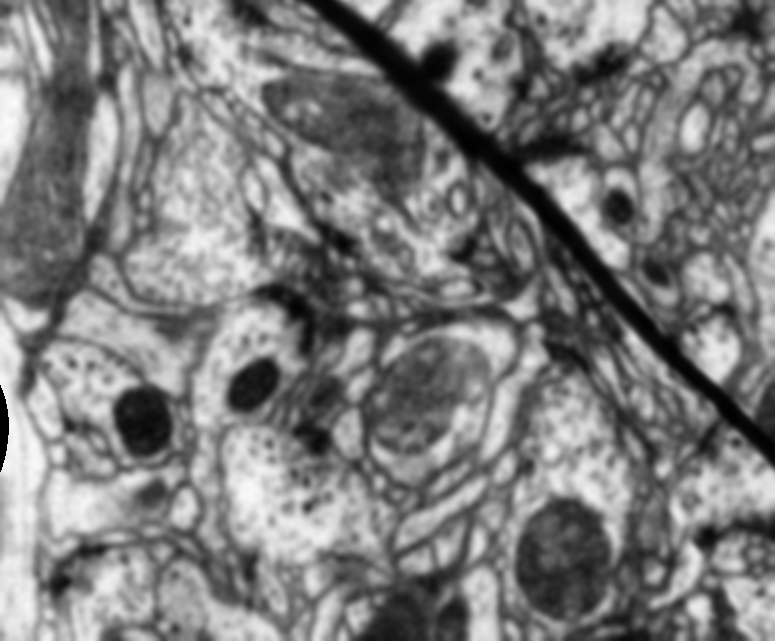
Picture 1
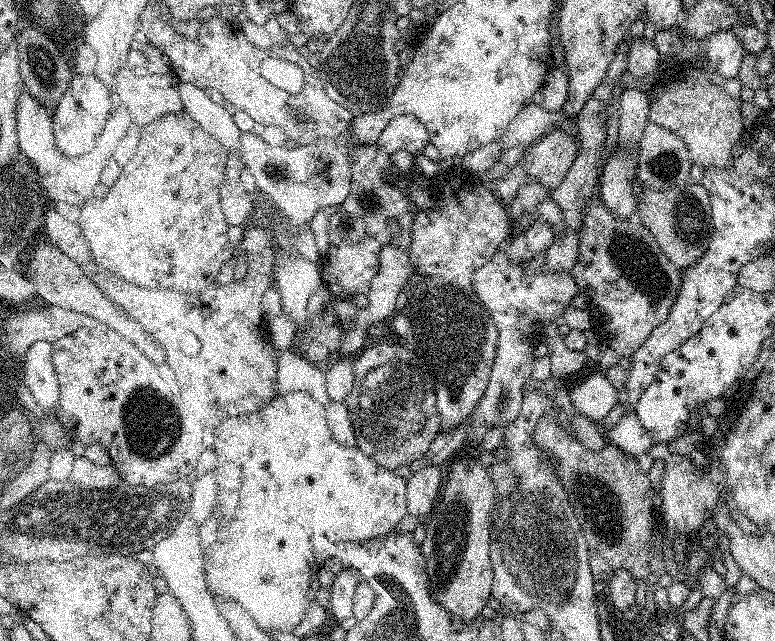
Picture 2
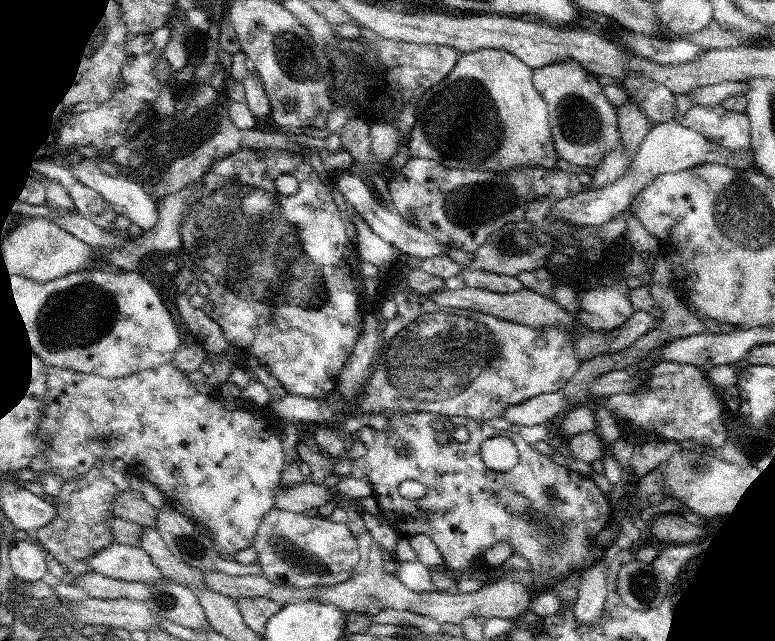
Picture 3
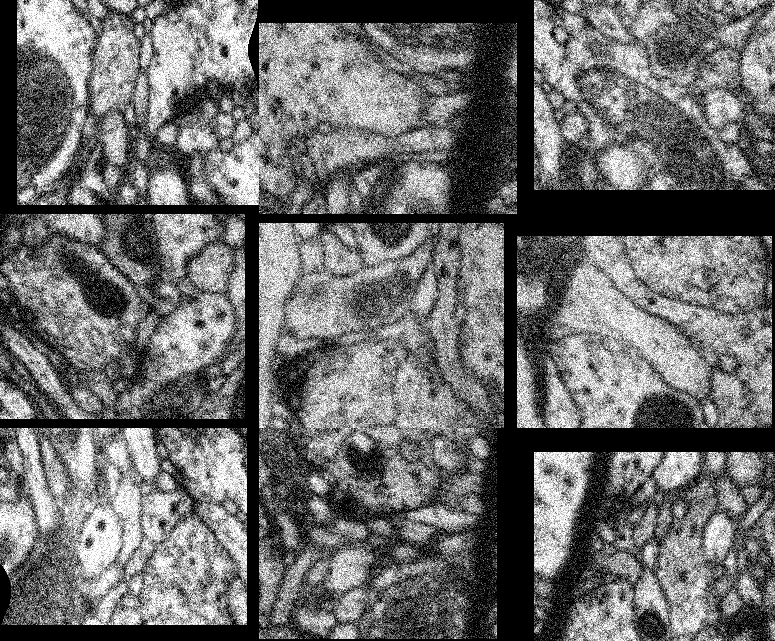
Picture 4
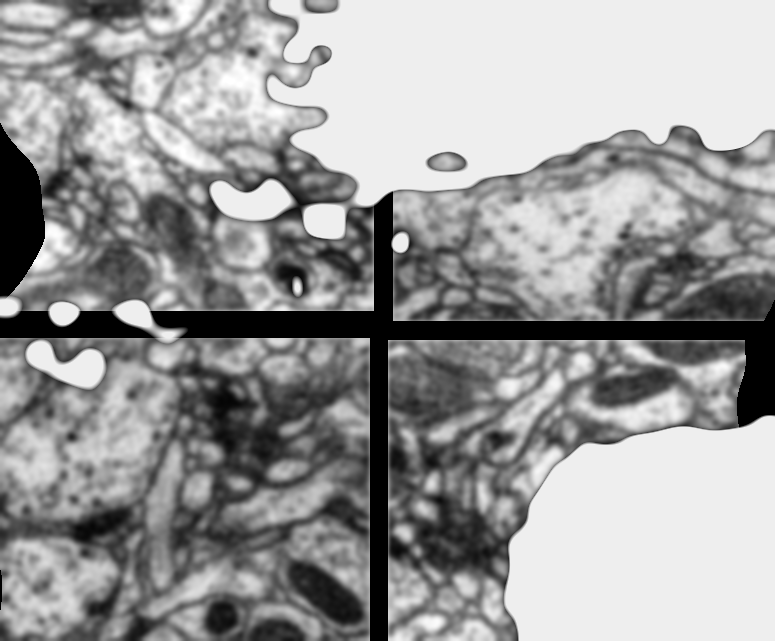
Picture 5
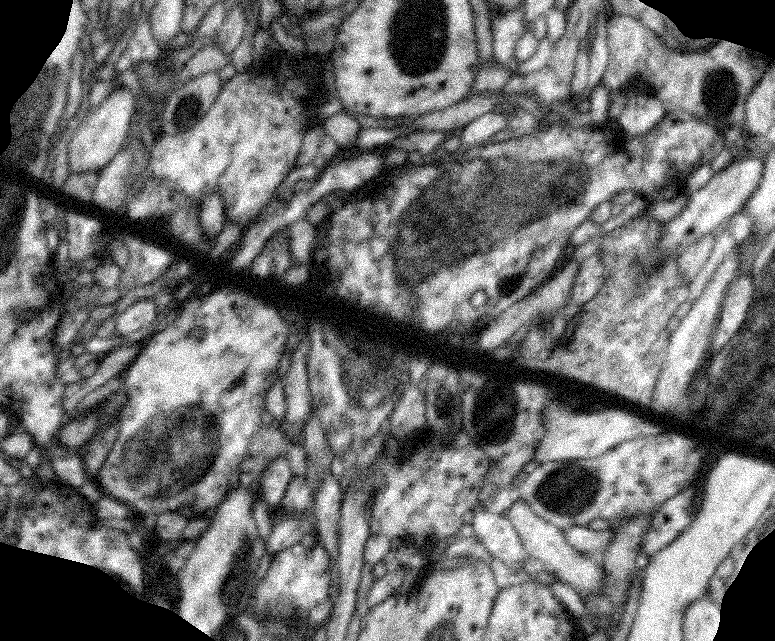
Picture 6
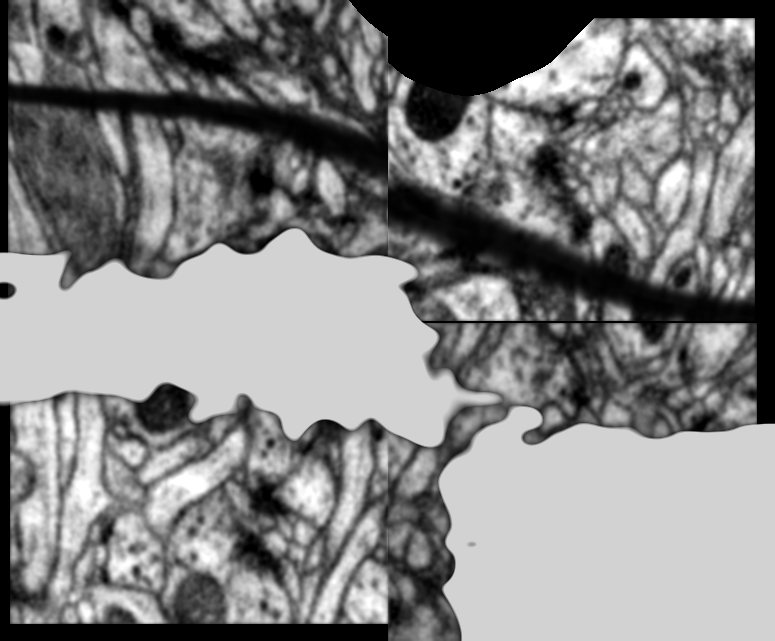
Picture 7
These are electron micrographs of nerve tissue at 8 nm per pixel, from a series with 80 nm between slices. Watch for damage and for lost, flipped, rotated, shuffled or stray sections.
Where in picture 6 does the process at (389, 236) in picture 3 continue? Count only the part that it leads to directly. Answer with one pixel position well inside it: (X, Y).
(545, 303)

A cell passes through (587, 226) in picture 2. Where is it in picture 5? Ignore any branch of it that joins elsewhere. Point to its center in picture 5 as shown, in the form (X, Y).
(348, 581)

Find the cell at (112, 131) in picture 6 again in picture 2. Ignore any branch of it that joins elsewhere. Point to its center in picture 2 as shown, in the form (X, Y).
(762, 275)

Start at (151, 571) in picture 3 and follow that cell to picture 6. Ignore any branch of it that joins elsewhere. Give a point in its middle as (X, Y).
(166, 18)

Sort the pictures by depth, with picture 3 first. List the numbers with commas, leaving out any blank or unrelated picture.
3, 7, 6, 1, 4, 5, 2

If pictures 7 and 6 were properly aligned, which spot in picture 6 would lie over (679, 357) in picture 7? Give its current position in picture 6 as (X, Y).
(115, 240)

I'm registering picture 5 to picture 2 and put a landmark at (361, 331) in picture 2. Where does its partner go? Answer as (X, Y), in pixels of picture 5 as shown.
(417, 314)

